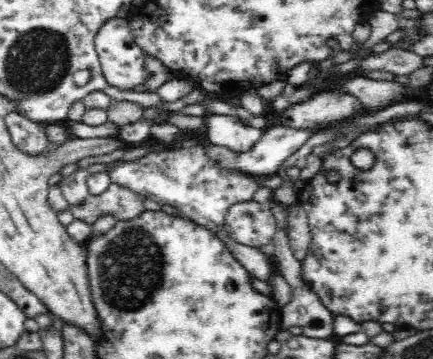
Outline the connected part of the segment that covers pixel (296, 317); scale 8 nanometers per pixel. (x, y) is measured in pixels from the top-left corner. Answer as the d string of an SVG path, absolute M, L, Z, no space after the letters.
M273 197L269 200L270 210L274 214L277 223L277 232L275 233L273 242L276 246L277 265L279 265L279 273L290 284L292 291L292 301L281 307L281 323L282 329L288 331L290 327L302 327L303 335L308 338L331 339L335 336L332 329L332 313L322 305L320 297L310 289L308 283L304 283L302 277L301 261L290 257L290 247L288 247L288 239L286 238L288 212L287 206L278 203Z

